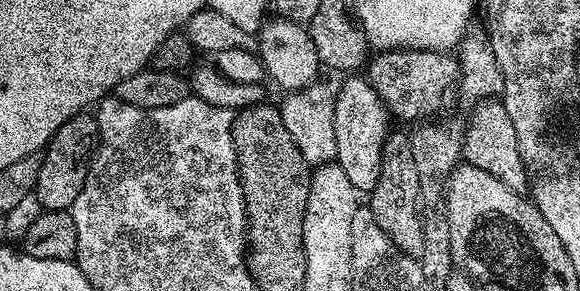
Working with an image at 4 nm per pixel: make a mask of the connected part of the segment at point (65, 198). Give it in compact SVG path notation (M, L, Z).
M79 114L74 116L50 139L41 153L40 174L36 195L47 212L64 212L76 202L76 194L86 181L86 171L90 168L90 158L98 146L98 122L93 115Z

